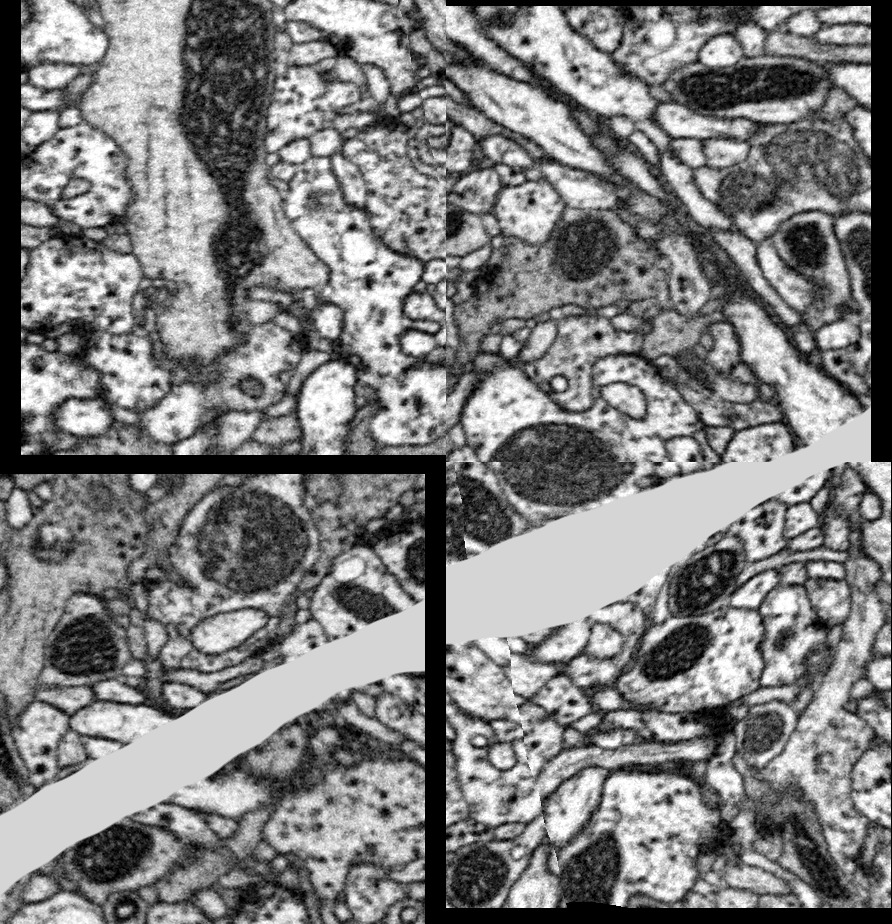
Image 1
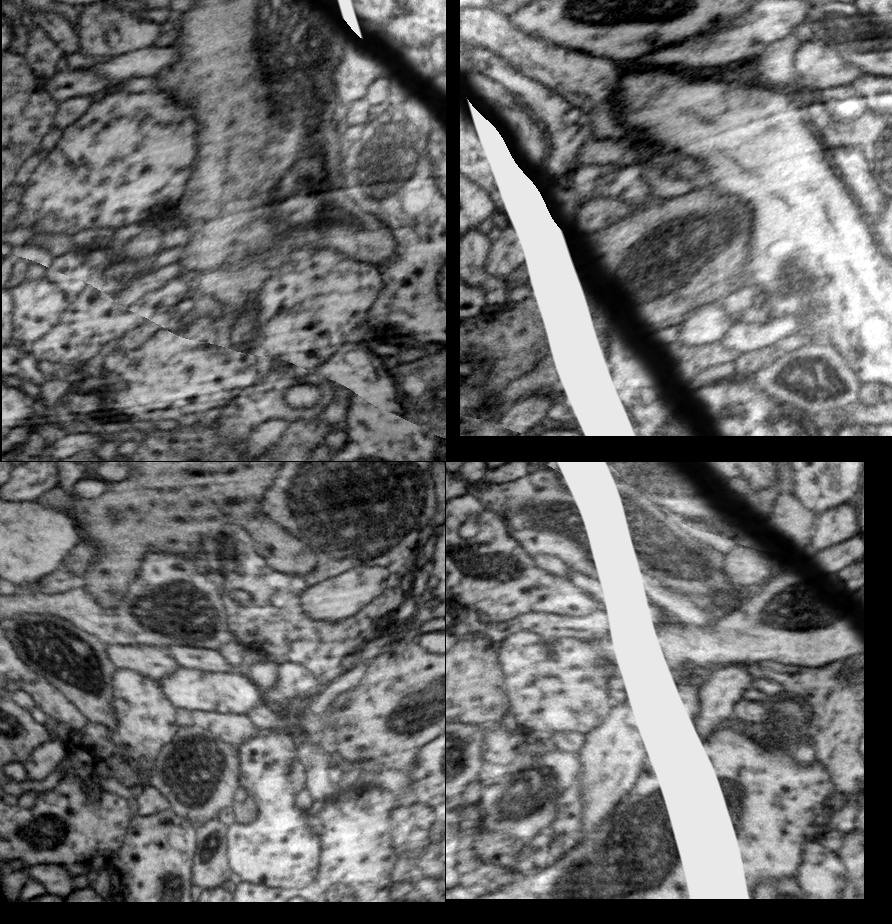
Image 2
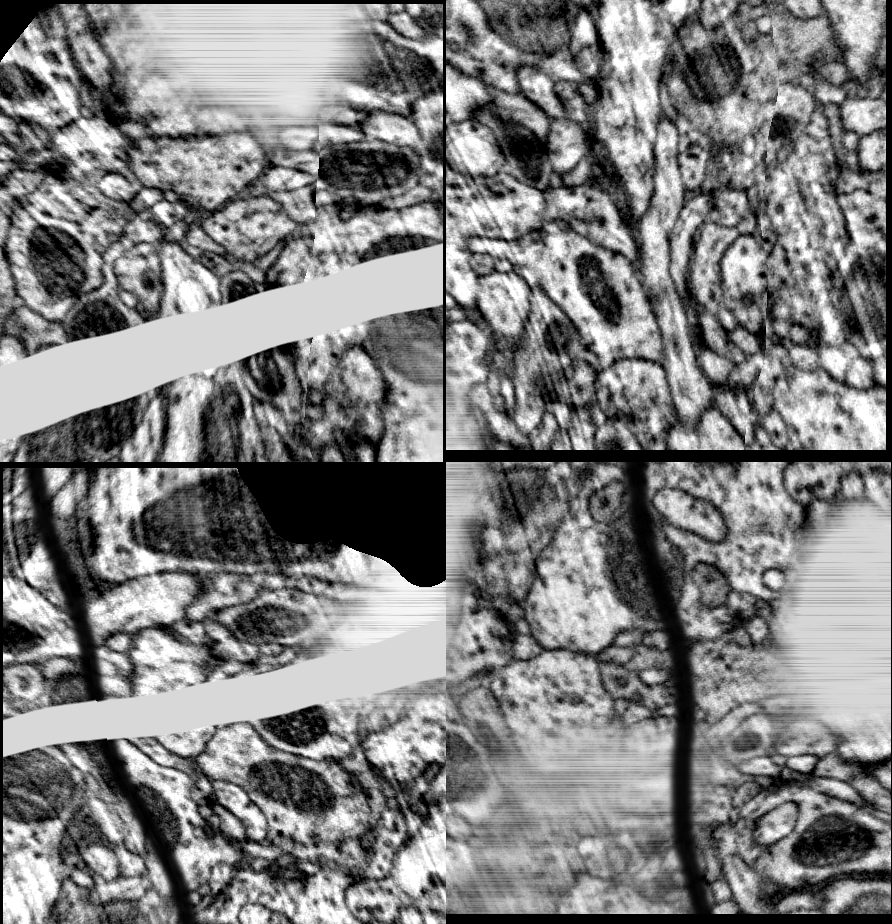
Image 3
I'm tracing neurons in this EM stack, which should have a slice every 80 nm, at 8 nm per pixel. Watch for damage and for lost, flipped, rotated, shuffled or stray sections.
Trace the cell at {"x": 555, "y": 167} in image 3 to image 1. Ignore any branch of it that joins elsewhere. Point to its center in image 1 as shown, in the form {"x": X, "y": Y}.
{"x": 679, "y": 122}

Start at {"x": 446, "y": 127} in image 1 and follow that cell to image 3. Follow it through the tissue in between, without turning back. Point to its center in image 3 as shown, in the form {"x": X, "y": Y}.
{"x": 743, "y": 268}

